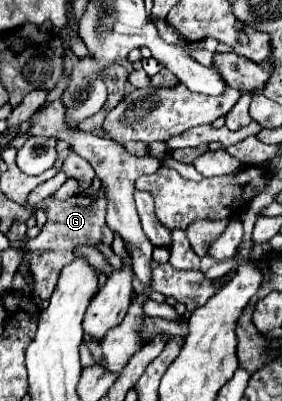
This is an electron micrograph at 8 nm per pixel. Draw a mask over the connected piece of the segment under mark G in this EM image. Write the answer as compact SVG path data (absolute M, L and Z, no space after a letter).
M72 196L68 200L42 200L36 208L46 208L48 214L48 222L44 224L42 232L30 240L30 250L40 250L42 254L32 254L30 256L30 272L36 278L36 286L34 286L34 294L38 294L42 300L46 300L56 286L58 274L60 270L74 260L72 248L78 244L96 244L96 242L104 242L104 244L112 244L114 234L108 228L104 214L106 214L106 200L104 198L96 198L92 200L90 196Z

